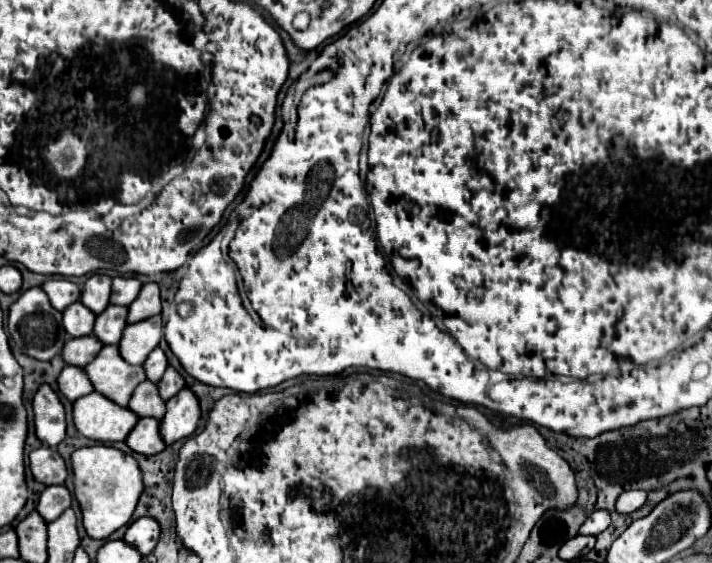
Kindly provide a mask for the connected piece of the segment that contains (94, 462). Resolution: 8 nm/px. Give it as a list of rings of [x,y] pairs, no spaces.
[[[97,444],[75,450],[71,454],[71,470],[75,498],[79,502],[83,528],[89,538],[105,540],[109,534],[131,520],[131,514],[143,492],[143,476],[135,458],[119,452],[117,448]]]

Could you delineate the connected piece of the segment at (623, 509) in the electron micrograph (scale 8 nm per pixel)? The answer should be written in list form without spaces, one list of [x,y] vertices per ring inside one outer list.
[[[629,490],[629,492],[623,492],[619,498],[617,498],[617,504],[615,504],[615,510],[619,514],[631,514],[635,510],[639,510],[647,500],[647,492],[643,490]]]

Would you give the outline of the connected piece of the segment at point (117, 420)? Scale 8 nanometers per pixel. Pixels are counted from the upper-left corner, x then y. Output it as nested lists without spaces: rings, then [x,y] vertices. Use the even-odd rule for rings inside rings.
[[[91,392],[73,404],[73,424],[85,438],[97,442],[121,442],[137,424],[137,416],[113,404],[105,396]]]

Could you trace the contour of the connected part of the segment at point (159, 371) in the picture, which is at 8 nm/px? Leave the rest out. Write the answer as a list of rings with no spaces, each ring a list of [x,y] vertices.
[[[155,348],[155,350],[147,356],[147,360],[143,362],[143,368],[145,368],[147,380],[159,382],[159,378],[163,376],[163,372],[165,372],[165,368],[167,368],[167,358],[165,358],[163,350],[161,350],[161,348]]]

